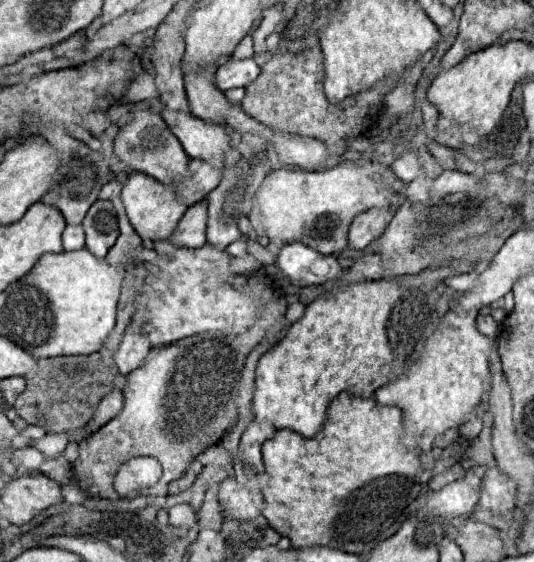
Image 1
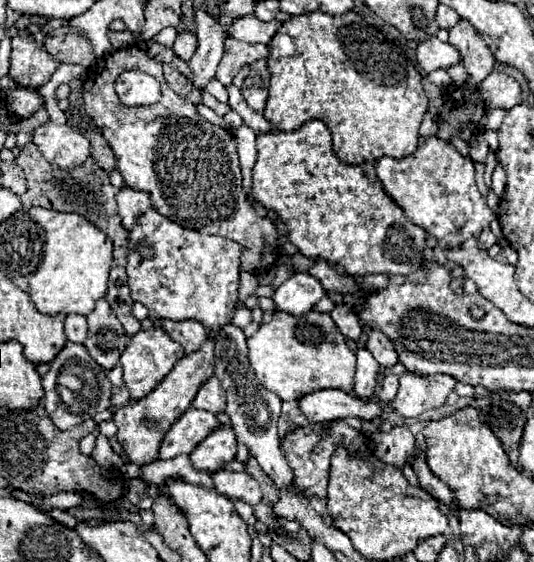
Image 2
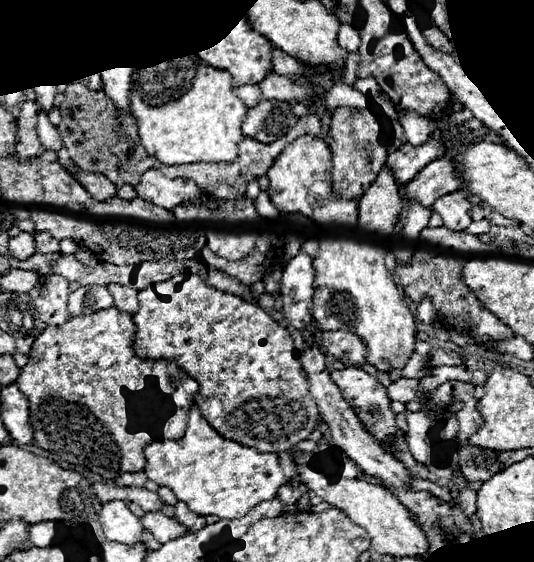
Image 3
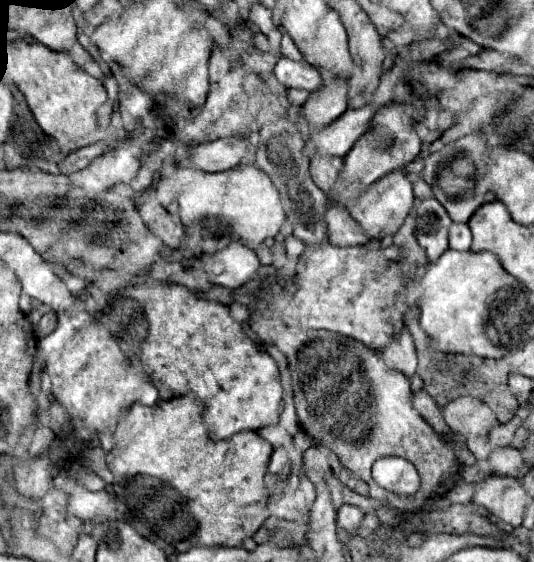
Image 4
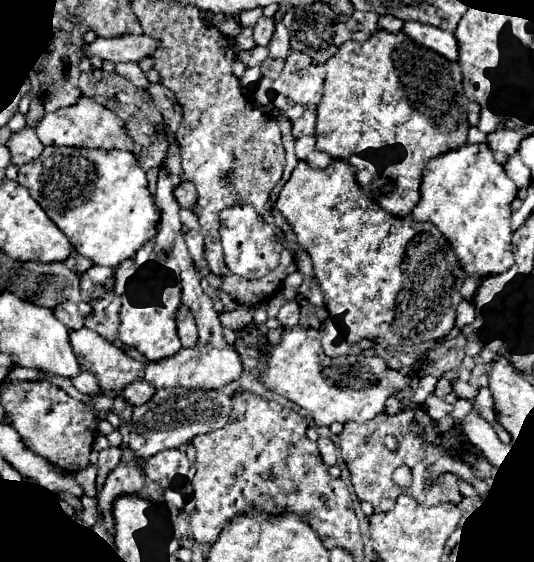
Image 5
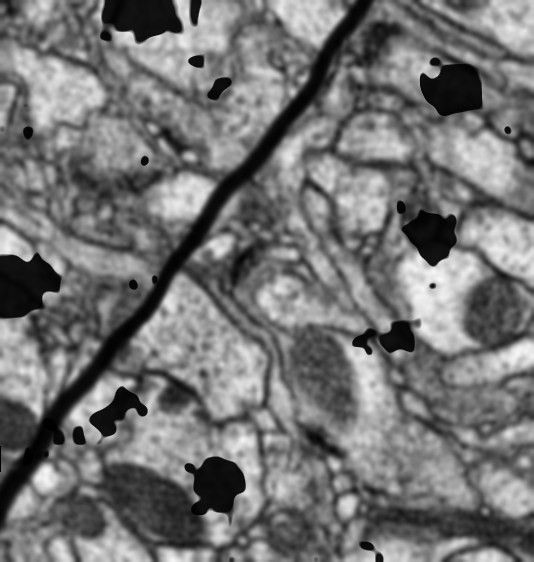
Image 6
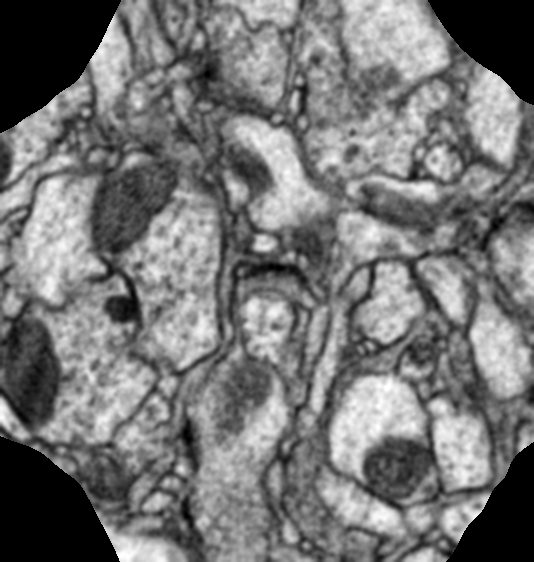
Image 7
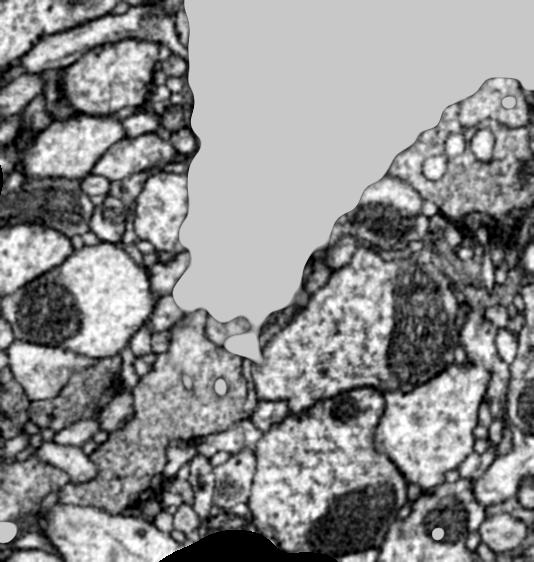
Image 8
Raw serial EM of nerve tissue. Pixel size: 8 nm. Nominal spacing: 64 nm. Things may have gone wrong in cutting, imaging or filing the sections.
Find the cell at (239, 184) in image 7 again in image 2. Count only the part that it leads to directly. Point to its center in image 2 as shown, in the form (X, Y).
(382, 348)

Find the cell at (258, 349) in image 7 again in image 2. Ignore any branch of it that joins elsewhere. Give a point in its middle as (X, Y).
(178, 273)

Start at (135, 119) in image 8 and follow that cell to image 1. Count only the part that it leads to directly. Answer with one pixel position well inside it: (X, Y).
(95, 121)

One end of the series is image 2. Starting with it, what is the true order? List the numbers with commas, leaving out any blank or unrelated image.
2, 4, 1, 3, 6, 7, 5, 8

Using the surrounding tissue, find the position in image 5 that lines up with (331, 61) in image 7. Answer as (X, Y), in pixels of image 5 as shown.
(316, 505)

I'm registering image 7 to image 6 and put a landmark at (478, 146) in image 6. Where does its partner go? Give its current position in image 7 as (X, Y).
(511, 355)

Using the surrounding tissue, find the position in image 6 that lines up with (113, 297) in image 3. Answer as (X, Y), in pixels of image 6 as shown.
(269, 433)

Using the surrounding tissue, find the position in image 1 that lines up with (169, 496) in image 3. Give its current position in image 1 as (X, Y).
(450, 439)

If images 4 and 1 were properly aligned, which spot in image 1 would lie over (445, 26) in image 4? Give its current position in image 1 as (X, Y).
(88, 26)

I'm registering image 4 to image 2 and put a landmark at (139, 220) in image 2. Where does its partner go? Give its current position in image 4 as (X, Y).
(395, 343)

